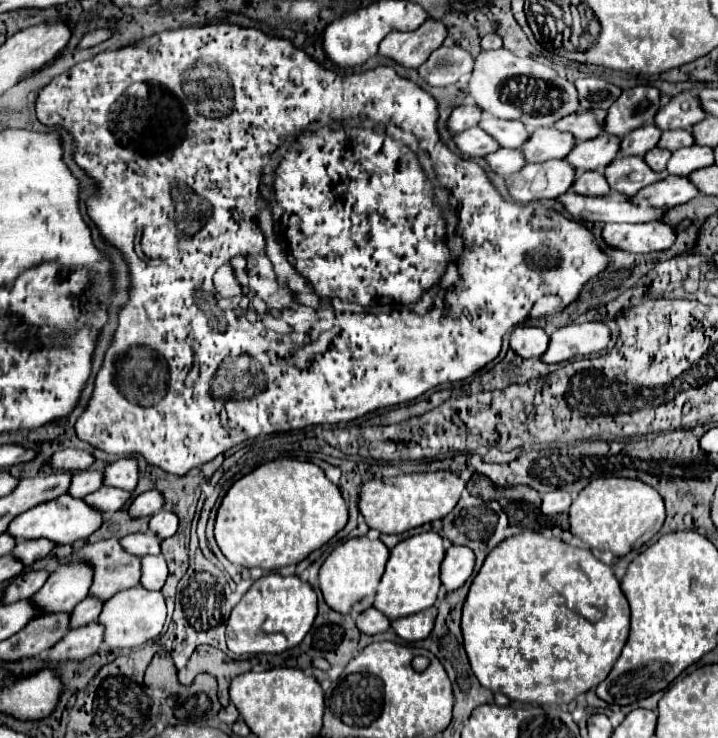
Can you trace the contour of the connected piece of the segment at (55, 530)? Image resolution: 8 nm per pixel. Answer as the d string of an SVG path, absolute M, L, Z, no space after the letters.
M60 495L58 499L46 501L42 505L36 505L28 511L24 511L22 515L16 517L16 521L12 521L8 525L8 535L12 535L14 539L48 539L54 541L56 545L66 545L66 543L76 543L80 539L88 539L98 527L102 525L102 513L88 507L82 499L74 499L70 495Z

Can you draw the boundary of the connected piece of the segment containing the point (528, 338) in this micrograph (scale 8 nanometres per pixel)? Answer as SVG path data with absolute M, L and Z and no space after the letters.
M516 327L510 333L510 349L524 359L538 359L548 349L548 341L548 335L540 327Z

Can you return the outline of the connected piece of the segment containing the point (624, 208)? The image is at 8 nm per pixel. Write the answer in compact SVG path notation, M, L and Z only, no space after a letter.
M564 193L558 197L564 209L582 221L600 223L648 223L660 221L666 209L654 209L650 205L632 205L626 195L612 193L606 197L580 197L578 193Z

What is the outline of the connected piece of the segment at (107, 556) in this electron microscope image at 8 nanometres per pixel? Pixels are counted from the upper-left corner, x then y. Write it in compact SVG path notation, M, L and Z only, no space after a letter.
M106 539L106 541L98 541L98 543L88 543L80 549L76 549L72 555L58 559L58 565L62 563L72 563L72 561L84 561L92 567L94 577L92 577L92 585L90 585L90 593L88 597L96 597L100 601L108 601L112 595L116 595L118 591L136 587L140 583L140 561L138 557L126 553L118 539Z

